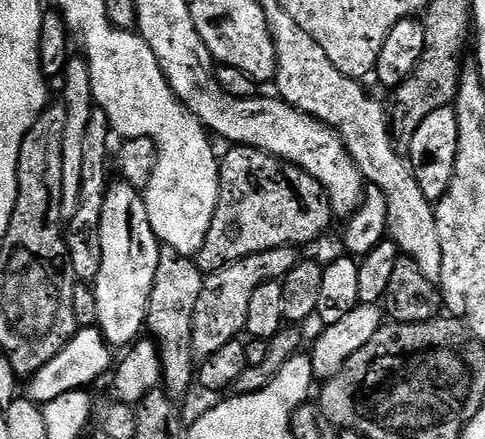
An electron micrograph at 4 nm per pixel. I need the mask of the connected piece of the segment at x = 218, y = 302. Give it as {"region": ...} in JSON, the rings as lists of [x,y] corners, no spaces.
{"region":[[[294,246],[270,248],[266,252],[258,252],[254,256],[231,262],[220,270],[211,271],[205,277],[202,292],[198,296],[198,305],[194,308],[194,352],[197,359],[214,356],[218,348],[223,348],[245,333],[246,311],[254,292],[261,284],[284,279],[290,268],[296,266],[296,254],[298,250]]]}

